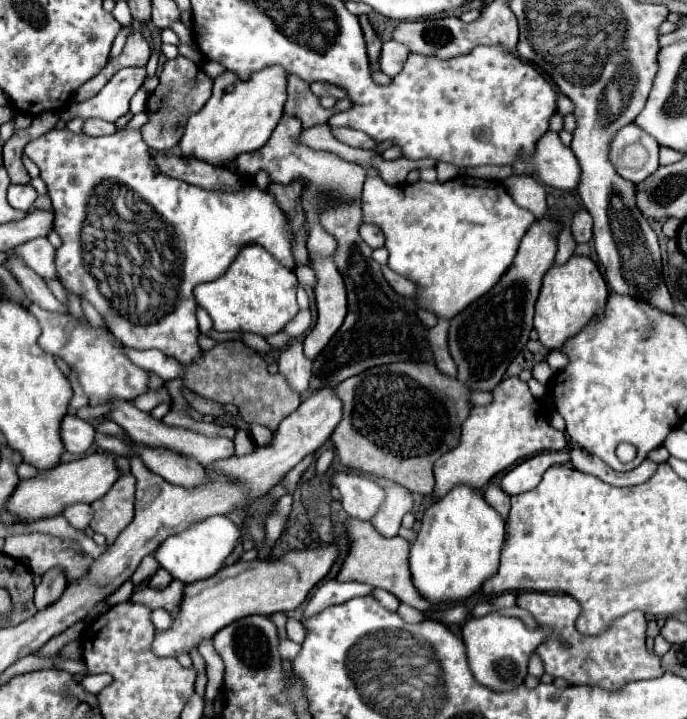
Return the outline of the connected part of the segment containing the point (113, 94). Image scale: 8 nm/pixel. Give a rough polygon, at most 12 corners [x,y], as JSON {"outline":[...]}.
{"outline":[[123,68],[95,98],[59,112],[67,122],[93,116],[115,122],[129,112],[145,68]]}

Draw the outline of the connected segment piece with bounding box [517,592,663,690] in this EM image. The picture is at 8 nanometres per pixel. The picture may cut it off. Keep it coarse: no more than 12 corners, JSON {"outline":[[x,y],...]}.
{"outline":[[523,592],[517,606],[555,636],[537,654],[569,684],[619,688],[663,674],[645,614],[583,636],[579,602]]}

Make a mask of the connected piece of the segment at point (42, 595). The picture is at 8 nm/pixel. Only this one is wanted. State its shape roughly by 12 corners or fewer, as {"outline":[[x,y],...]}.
{"outline":[[61,568],[49,570],[35,588],[35,608],[59,600],[67,588]]}

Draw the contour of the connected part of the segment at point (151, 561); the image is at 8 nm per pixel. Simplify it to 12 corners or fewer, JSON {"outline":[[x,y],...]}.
{"outline":[[143,558],[131,576],[133,584],[147,580],[159,568],[155,558]]}

